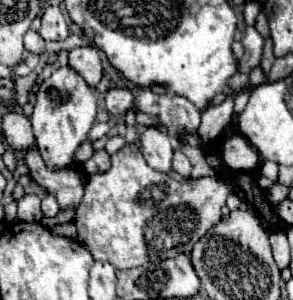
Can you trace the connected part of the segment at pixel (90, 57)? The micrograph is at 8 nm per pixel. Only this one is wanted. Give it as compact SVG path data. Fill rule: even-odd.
M83 46L83 48L75 48L69 52L69 66L79 74L83 76L83 80L89 84L89 86L97 86L99 80L101 80L101 74L103 74L103 68L101 68L101 58L99 58L99 52L97 48L93 46Z

